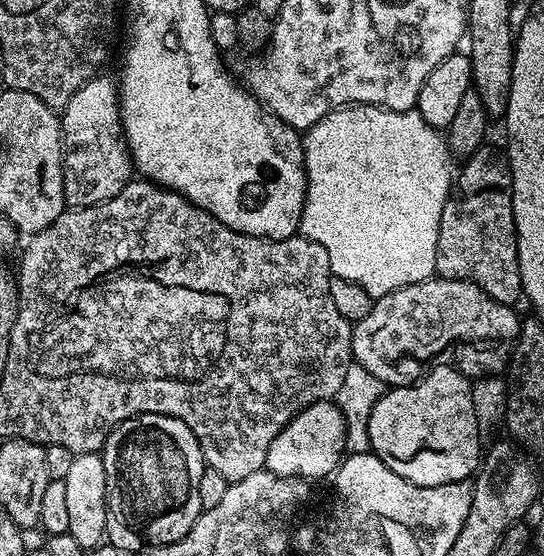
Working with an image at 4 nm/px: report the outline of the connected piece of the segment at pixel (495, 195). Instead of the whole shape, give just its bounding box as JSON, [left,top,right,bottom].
[436,144,522,307]

